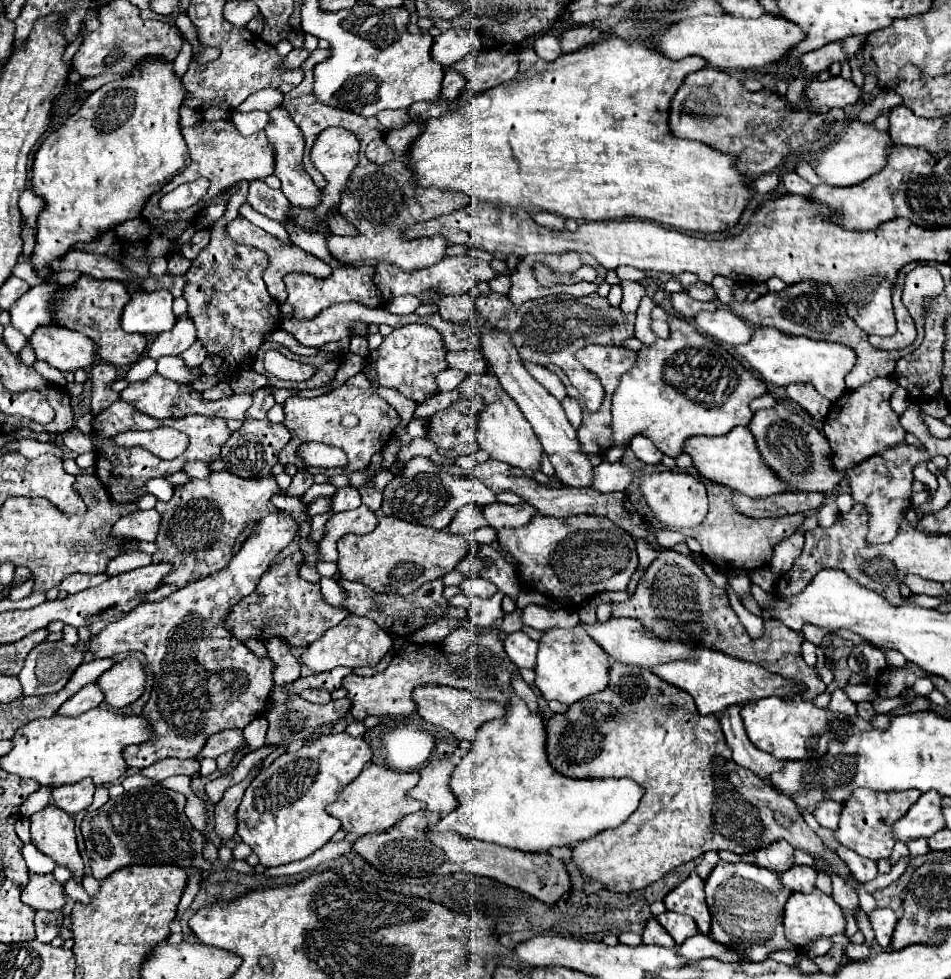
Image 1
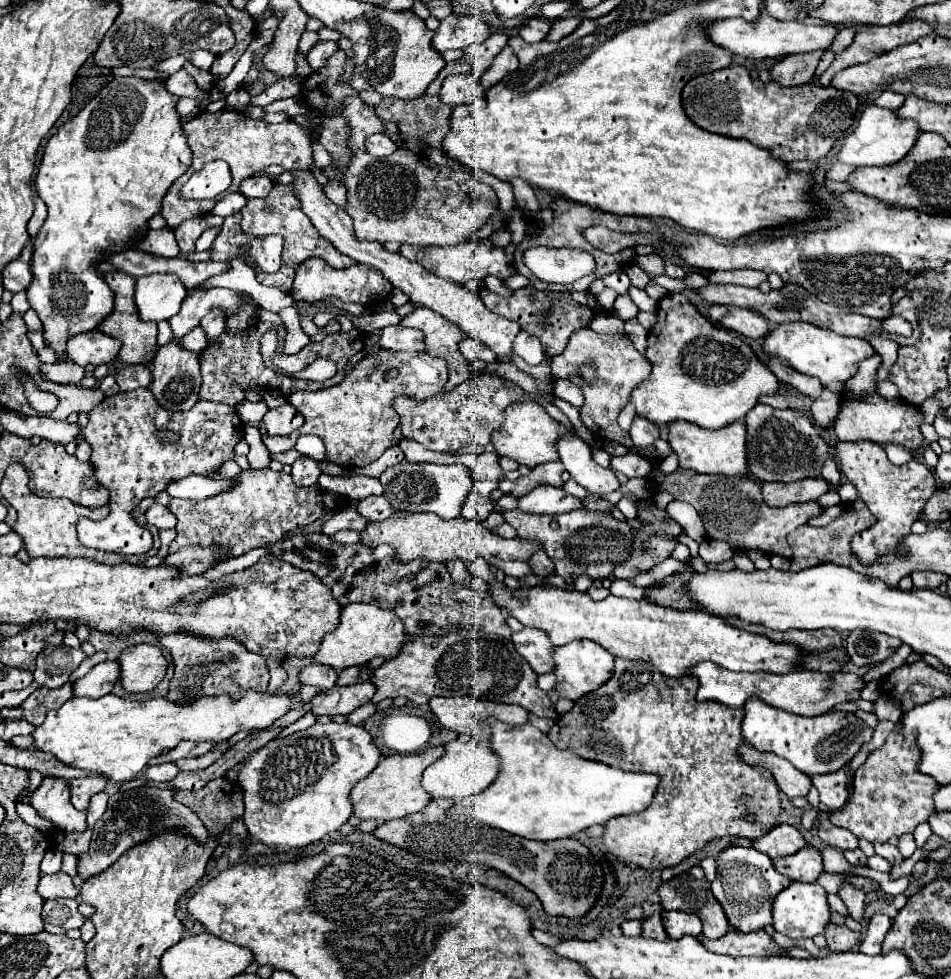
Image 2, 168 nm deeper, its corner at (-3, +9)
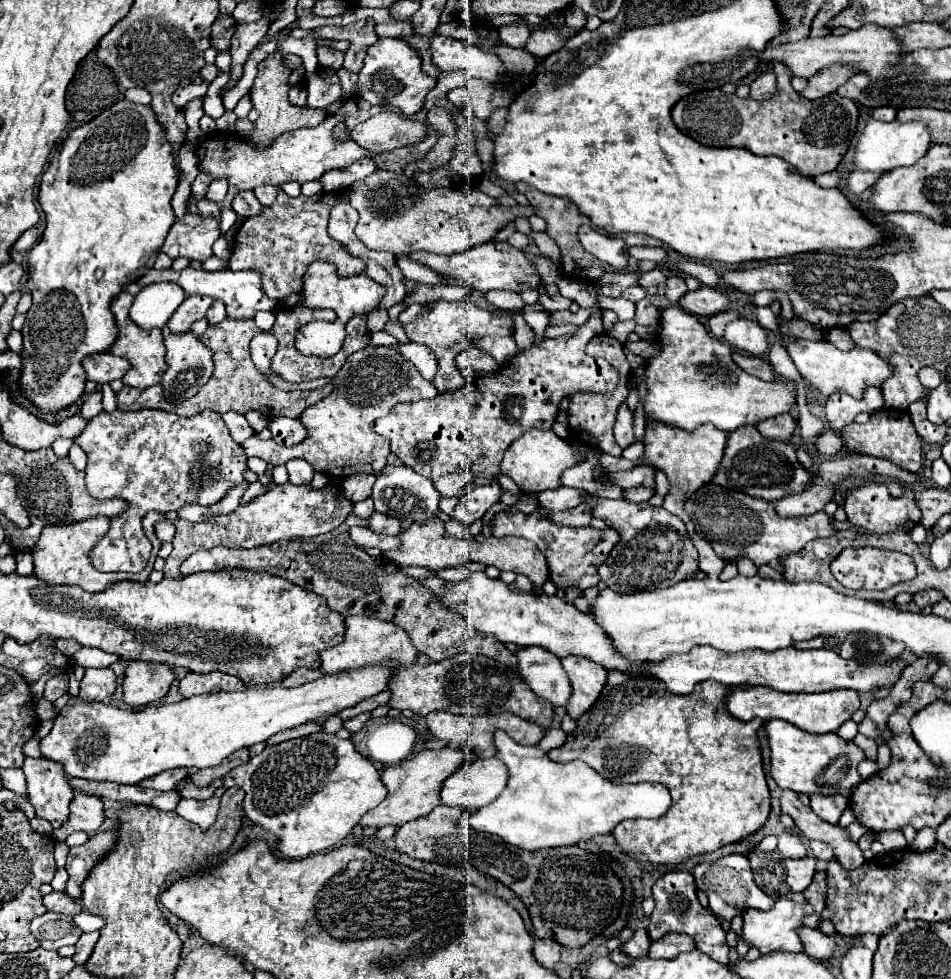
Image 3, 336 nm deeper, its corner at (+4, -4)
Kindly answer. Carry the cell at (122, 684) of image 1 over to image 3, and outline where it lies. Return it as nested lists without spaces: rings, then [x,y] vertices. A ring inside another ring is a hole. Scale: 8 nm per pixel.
[[[130,661],[124,671],[124,703],[130,707],[142,707],[162,699],[174,681],[174,673],[168,665]]]

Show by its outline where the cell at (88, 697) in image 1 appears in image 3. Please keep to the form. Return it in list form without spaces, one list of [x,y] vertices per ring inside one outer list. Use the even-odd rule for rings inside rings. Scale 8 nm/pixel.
[[[86,669],[80,681],[78,697],[82,701],[104,701],[116,689],[116,675],[112,669]]]

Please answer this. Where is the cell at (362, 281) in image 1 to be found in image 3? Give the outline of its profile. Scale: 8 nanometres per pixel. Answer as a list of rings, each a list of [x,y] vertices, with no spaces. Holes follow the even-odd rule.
[[[312,263],[304,275],[302,299],[298,301],[298,305],[308,309],[332,309],[338,315],[338,319],[346,323],[354,315],[374,311],[380,305],[382,297],[384,297],[384,287],[374,279],[370,279],[366,273],[364,277],[362,273],[354,277],[338,277],[334,267],[330,267],[330,263]]]

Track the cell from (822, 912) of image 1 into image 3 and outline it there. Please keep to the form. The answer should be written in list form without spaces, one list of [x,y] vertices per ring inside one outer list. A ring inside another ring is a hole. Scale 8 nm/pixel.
[[[780,897],[770,911],[746,911],[744,915],[744,939],[750,947],[766,951],[802,951],[798,929],[806,917],[804,905]]]

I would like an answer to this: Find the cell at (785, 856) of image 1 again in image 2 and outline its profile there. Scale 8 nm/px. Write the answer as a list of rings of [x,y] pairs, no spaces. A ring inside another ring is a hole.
[[[779,824],[779,826],[771,828],[765,836],[761,836],[753,842],[753,848],[765,852],[769,858],[787,856],[805,846],[807,846],[807,842],[805,842],[803,834],[791,824]]]

